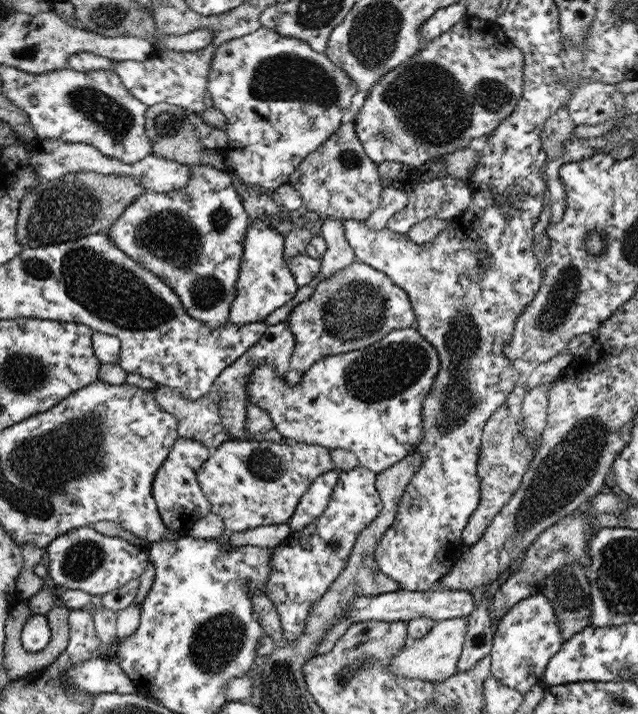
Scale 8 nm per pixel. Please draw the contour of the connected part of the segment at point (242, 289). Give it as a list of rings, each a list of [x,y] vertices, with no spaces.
[[[256,219],[247,228],[242,264],[236,283],[236,297],[230,307],[230,323],[250,324],[260,322],[274,310],[282,308],[296,296],[299,286],[284,261],[285,237],[270,223]]]

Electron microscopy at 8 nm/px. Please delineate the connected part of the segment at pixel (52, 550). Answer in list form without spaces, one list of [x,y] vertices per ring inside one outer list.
[[[92,526],[60,534],[45,550],[48,551],[48,574],[59,588],[82,590],[91,595],[103,595],[140,578],[148,563],[146,549],[116,536],[103,535]]]

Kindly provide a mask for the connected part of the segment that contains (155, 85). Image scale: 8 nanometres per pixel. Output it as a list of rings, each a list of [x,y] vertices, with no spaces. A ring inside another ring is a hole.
[[[213,43],[196,52],[160,49],[144,62],[114,61],[114,71],[132,96],[148,107],[154,107],[154,104],[160,103],[172,104],[201,117],[208,107],[214,106],[208,90],[208,77],[210,61],[212,61],[212,55],[216,49],[217,47]]]

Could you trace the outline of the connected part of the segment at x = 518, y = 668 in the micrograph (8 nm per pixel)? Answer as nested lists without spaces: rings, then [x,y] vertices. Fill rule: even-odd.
[[[541,593],[530,596],[516,604],[499,623],[488,655],[491,658],[491,676],[508,688],[523,695],[529,694],[534,685],[542,683],[544,669],[548,667],[552,656],[560,651],[563,642],[555,612],[548,600]]]

